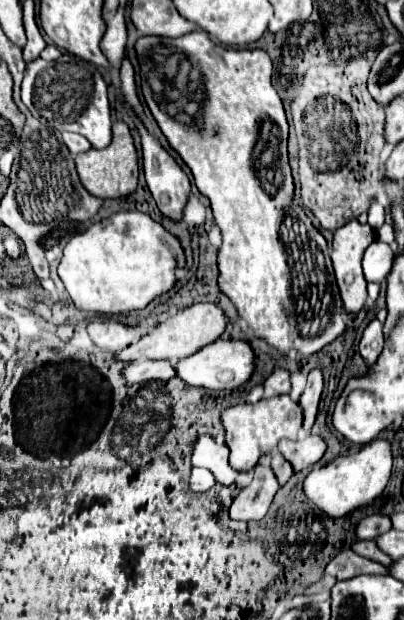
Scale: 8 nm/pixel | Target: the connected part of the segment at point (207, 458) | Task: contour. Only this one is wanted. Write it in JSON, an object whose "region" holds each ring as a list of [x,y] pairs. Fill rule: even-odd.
{"region":[[[199,436],[199,440],[195,442],[195,448],[193,448],[191,462],[193,462],[193,466],[201,466],[201,468],[211,470],[221,486],[235,484],[237,476],[241,474],[229,466],[227,446],[217,444],[211,436]]]}

